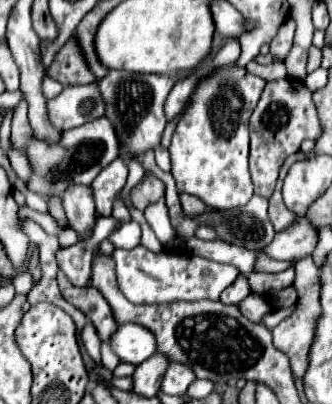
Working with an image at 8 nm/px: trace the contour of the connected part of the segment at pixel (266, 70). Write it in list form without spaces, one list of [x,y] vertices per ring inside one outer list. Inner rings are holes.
[[[249,61],[249,63],[247,63],[247,69],[249,69],[253,75],[259,75],[259,77],[263,77],[265,81],[273,81],[273,79],[283,79],[283,77],[287,77],[283,63],[259,65],[257,61]]]

